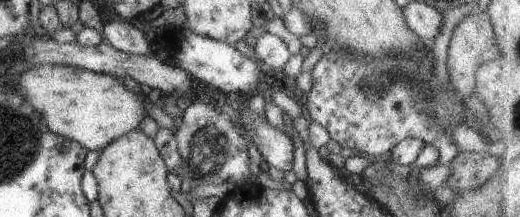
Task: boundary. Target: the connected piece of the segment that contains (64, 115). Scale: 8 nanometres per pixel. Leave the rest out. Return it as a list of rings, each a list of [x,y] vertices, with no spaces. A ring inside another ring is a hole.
[[[51,39],[35,40],[22,57],[31,69],[17,79],[17,91],[37,110],[46,126],[57,135],[77,142],[87,151],[101,151],[127,132],[139,130],[139,123],[148,116],[143,98],[132,93],[121,80],[129,75],[142,87],[159,89],[164,98],[176,97],[181,104],[195,93],[193,78],[179,67],[172,67],[154,55],[128,54],[105,42],[98,46],[64,44]]]

